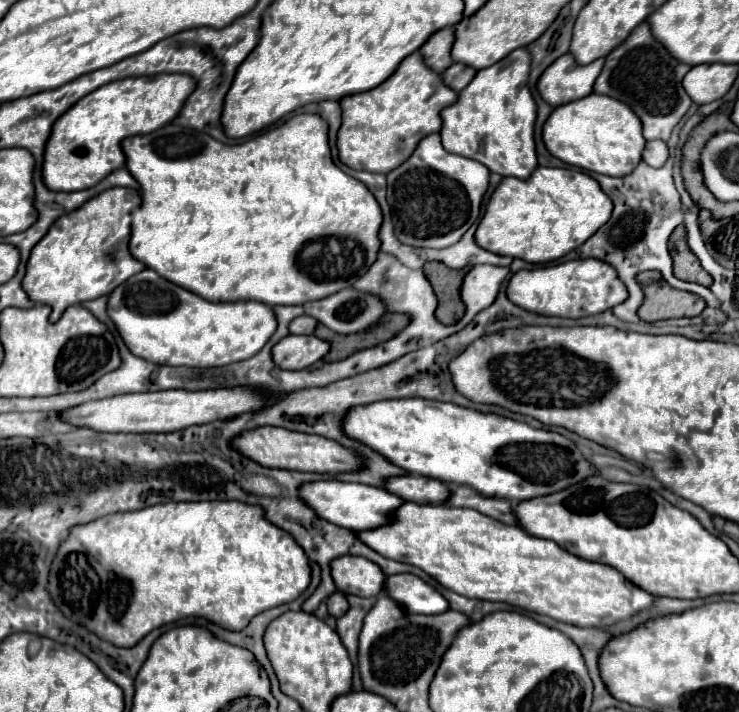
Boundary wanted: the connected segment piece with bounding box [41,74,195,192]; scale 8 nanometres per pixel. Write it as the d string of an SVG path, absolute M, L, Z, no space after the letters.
M183 74L137 76L109 82L89 92L83 100L77 100L53 124L41 168L45 186L57 192L73 192L101 182L107 174L125 164L121 140L149 134L171 122L179 114L185 98L195 90L193 86L193 78Z

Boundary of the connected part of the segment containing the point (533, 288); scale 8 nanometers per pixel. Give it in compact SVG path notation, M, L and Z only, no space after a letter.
M587 258L587 260L569 260L535 270L519 270L511 276L507 284L507 298L529 312L561 318L583 318L601 314L617 306L627 298L627 290L607 262Z

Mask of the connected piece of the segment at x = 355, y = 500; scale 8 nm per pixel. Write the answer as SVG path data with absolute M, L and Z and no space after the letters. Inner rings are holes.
M319 480L319 482L307 482L299 486L301 500L307 506L313 506L317 510L319 518L325 518L327 522L333 522L337 526L345 526L347 530L373 530L383 524L387 524L395 510L401 506L401 498L395 494L367 486L367 484L355 484L355 482L341 482L341 480Z

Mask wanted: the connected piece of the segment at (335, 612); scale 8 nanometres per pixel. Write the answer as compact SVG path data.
M335 592L333 596L329 596L327 610L329 610L329 614L333 618L341 618L341 614L345 614L347 608L349 608L349 604L347 604L347 600L345 600L345 596L341 592Z

